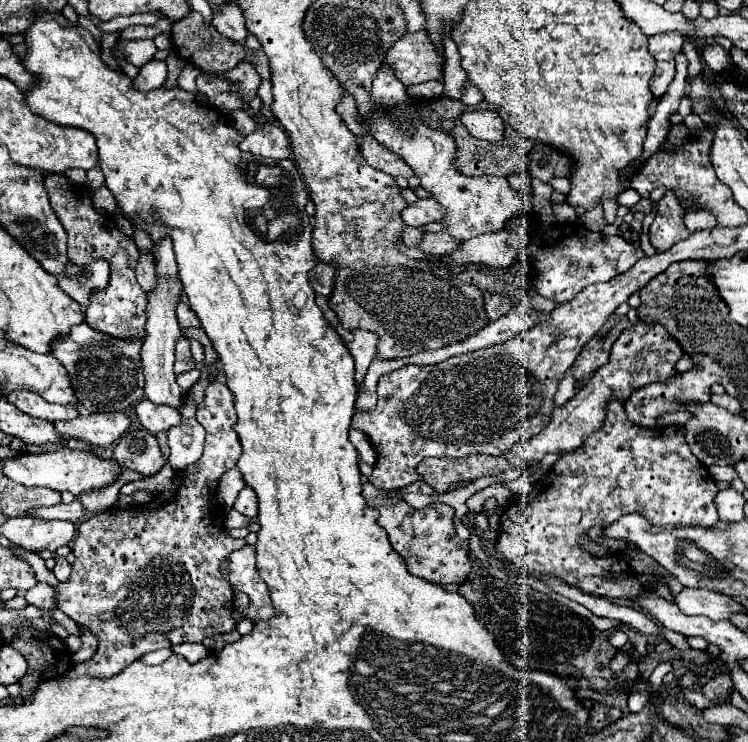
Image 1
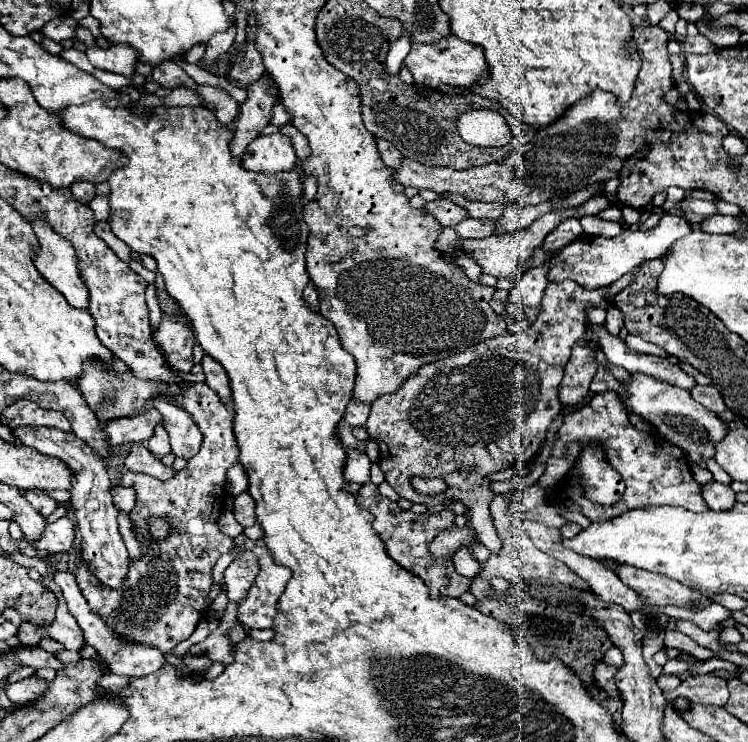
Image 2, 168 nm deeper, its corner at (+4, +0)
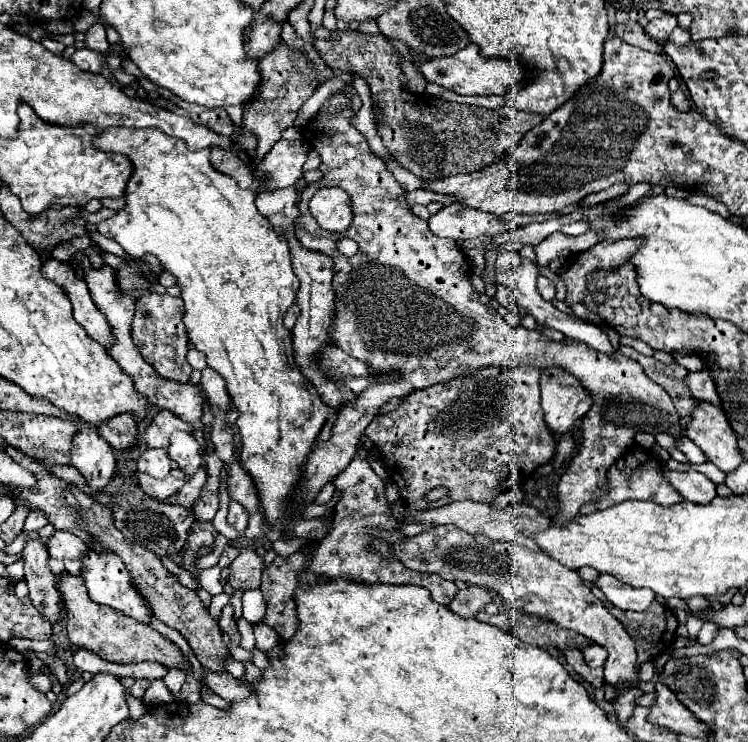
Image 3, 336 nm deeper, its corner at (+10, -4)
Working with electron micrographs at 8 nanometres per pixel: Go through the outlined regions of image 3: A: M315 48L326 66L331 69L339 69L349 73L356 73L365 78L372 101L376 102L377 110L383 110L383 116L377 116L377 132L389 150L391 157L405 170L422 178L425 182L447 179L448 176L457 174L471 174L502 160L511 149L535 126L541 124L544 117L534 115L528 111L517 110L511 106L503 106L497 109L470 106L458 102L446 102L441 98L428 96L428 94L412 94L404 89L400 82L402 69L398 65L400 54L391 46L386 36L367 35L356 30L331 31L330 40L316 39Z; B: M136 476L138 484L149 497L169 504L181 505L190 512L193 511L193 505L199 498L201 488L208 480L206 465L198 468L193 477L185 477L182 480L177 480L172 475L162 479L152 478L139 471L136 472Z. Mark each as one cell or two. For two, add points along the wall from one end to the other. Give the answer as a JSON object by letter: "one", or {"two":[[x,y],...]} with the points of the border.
{"A":"one","B":{"two":[[187,478],[176,493],[163,500]]}}

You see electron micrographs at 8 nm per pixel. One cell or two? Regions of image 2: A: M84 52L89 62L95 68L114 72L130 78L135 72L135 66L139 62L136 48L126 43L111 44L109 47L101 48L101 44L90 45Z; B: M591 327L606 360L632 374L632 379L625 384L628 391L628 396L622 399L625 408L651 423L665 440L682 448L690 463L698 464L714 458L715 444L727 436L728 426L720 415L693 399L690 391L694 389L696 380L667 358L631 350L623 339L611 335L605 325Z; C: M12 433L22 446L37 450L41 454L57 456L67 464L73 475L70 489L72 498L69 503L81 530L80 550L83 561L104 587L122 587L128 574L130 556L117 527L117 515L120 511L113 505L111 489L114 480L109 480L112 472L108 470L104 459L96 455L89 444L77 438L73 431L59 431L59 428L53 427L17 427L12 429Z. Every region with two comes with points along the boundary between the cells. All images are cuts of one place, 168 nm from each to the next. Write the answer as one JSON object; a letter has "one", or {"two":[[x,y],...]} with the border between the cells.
{"A":"one","B":{"two":[[632,375],[648,375],[660,381],[667,381],[672,385],[678,385],[690,390]]},"C":"one"}

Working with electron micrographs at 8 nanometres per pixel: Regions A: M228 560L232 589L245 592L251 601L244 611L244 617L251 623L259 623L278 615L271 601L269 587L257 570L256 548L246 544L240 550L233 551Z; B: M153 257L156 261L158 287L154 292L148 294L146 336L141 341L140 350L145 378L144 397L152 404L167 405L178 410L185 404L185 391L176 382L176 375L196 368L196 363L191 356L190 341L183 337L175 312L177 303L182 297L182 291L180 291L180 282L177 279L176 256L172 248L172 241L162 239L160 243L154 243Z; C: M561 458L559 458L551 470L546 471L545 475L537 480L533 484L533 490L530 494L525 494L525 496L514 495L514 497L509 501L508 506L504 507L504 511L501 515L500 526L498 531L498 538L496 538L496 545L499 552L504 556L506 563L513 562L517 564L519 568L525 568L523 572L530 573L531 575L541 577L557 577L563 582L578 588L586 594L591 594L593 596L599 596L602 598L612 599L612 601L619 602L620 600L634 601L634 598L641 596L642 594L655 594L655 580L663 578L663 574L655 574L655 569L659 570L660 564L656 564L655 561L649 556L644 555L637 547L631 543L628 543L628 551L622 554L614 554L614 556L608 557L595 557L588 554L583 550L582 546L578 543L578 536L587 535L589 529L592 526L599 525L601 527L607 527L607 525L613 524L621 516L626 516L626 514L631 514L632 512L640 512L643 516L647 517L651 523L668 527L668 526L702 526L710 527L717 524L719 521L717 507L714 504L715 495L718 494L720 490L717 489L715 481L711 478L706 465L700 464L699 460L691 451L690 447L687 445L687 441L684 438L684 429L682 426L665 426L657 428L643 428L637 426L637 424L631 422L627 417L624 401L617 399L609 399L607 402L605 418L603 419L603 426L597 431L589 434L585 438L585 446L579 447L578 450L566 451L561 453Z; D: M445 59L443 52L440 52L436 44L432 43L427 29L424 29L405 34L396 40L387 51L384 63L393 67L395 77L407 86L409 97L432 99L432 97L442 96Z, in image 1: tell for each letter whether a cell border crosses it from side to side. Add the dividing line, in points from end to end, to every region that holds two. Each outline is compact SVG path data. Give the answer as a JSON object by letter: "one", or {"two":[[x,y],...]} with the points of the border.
{"A":"one","B":{"two":[[182,336],[174,344],[173,370],[176,374]]},"C":"one","D":{"two":[[442,81],[431,79],[421,83],[414,83],[407,87]]}}

